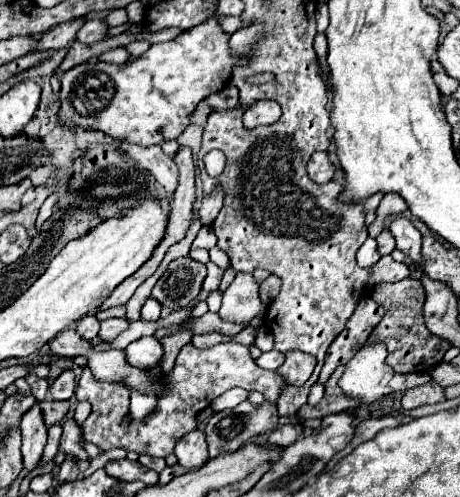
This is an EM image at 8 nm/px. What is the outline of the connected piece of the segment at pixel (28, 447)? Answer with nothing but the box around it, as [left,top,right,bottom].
[19,404,47,472]

